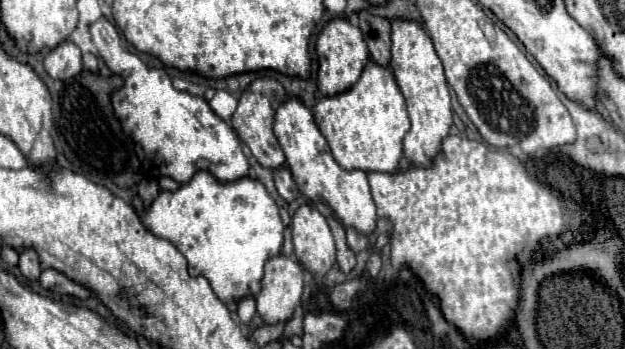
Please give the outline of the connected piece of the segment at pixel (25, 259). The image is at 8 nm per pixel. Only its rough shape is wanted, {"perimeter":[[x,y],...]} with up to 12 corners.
{"perimeter":[[35,249],[21,251],[19,269],[29,281],[39,279],[41,263]]}

